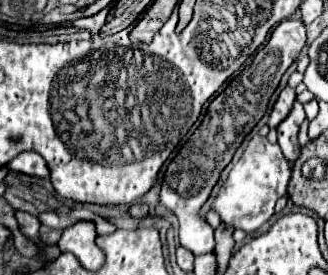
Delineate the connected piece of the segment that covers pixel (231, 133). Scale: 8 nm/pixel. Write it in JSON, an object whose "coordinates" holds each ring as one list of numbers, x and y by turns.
{"coordinates":[[297,17,281,21,271,33,269,41,257,51,255,59,237,77,233,77,231,83,211,101,207,115,203,117,197,131,189,137,189,141,169,163,161,185,161,203,177,215,181,245,187,247,193,255,211,253,215,249,213,227,209,227,209,223,199,217,199,209,207,201,213,185,217,183,221,171,231,161,243,137,265,115,271,95,275,93,283,73,299,57,303,45,305,45,303,21]]}

